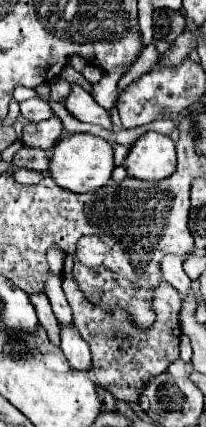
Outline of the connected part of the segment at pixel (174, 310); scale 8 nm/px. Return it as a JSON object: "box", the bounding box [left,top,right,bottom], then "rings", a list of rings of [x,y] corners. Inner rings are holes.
{"box":[63,255,181,403],"rings":[[[73,255],[65,257],[65,267],[63,267],[63,291],[69,301],[69,307],[73,309],[73,323],[81,337],[89,343],[91,353],[93,353],[93,373],[95,373],[95,383],[101,385],[105,391],[109,391],[115,399],[125,401],[125,403],[137,403],[145,383],[161,373],[167,371],[167,367],[179,359],[179,307],[181,307],[181,297],[173,285],[167,281],[161,281],[155,291],[153,291],[153,301],[151,307],[155,311],[155,323],[147,329],[140,329],[135,325],[123,307],[117,307],[115,311],[103,311],[101,305],[95,305],[85,299],[83,291],[79,289],[77,281],[71,275],[73,267]],[[115,331],[125,331],[129,337],[133,337],[133,345],[119,349],[115,341],[111,341],[111,335]]]}

